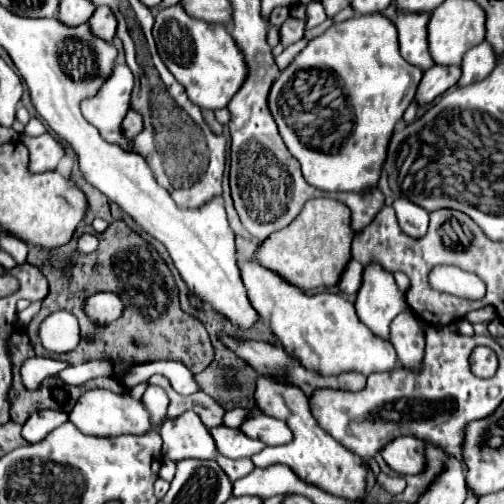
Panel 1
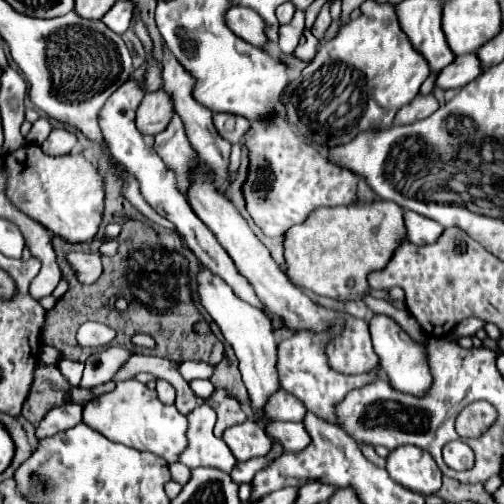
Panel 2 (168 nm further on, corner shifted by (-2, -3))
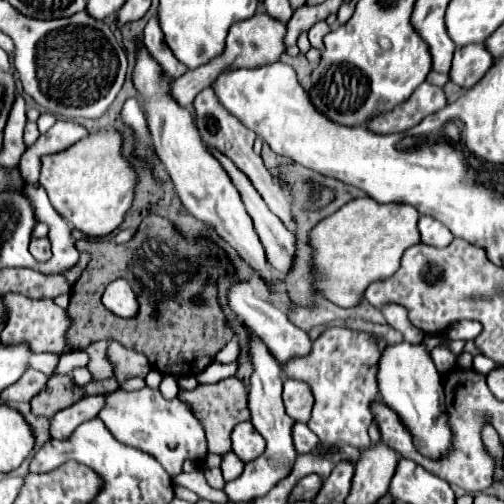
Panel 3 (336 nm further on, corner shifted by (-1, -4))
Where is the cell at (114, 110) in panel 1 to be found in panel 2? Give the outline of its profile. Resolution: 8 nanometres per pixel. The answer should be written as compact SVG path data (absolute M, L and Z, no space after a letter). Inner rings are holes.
M128 79L124 85L118 87L118 91L114 91L106 105L102 107L100 115L98 115L98 123L100 123L100 129L102 129L102 135L110 147L110 153L122 163L126 165L126 169L132 173L132 175L138 175L138 181L140 181L140 191L144 195L144 199L148 199L148 203L160 213L160 215L166 215L166 219L170 219L178 231L182 233L182 237L186 239L188 247L194 251L194 255L198 259L202 259L202 263L206 263L206 267L210 267L210 271L214 271L216 275L220 275L234 291L238 291L238 295L242 295L244 301L256 305L262 309L262 305L258 303L258 297L254 295L252 287L246 283L246 279L242 275L238 275L238 269L234 267L232 259L228 257L228 253L222 249L222 245L216 241L214 233L198 219L198 215L192 211L190 203L186 201L184 195L180 195L180 191L176 189L176 179L174 179L174 173L164 165L164 161L156 155L154 151L154 137L150 135L144 135L136 129L134 125L134 113L136 113L136 107L140 105L144 97L144 89L140 83L136 83L134 79Z

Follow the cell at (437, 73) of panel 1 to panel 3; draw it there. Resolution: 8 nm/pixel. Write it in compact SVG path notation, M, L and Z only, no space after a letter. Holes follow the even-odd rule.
M467 44L455 50L453 66L451 66L451 82L461 88L473 88L493 66L493 56L485 48L485 44Z

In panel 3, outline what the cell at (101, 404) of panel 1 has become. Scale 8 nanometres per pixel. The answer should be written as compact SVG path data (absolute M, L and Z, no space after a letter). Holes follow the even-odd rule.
M141 388L135 392L117 390L107 396L105 408L99 412L99 418L105 422L109 432L117 436L123 444L149 452L157 462L169 472L171 478L181 474L183 462L191 460L195 464L203 464L207 460L207 438L201 428L201 420L193 414L189 404L179 398L165 400L159 390Z

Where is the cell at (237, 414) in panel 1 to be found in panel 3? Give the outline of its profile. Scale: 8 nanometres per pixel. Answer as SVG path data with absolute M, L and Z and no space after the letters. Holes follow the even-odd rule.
M287 378L283 382L283 402L289 416L293 416L297 422L307 422L311 416L313 406L313 392L307 382Z

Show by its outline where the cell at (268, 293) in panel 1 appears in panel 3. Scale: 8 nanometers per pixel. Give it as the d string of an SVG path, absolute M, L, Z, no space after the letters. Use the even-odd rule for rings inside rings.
M145 46L137 48L137 62L133 70L133 86L137 94L143 98L147 126L153 142L155 156L163 162L167 174L171 176L175 184L175 192L179 194L181 202L185 204L187 212L195 218L211 224L221 238L225 238L239 256L251 264L253 270L257 270L263 278L271 278L271 270L265 260L265 250L261 246L261 240L253 228L251 216L247 214L241 196L237 188L233 186L229 174L223 170L219 160L211 154L211 150L203 144L193 116L187 108L179 106L175 98L171 96L171 78L165 76L161 66L149 56Z

